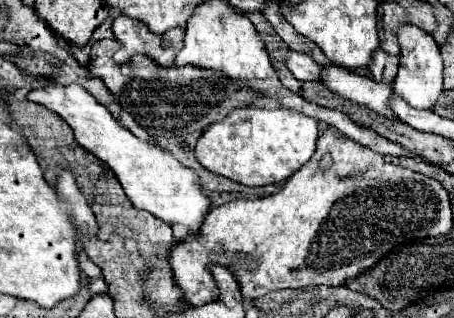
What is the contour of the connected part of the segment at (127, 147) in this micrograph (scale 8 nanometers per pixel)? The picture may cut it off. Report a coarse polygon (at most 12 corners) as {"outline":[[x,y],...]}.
{"outline":[[79,85],[35,101],[115,173],[137,209],[197,233],[195,171],[137,139]]}

